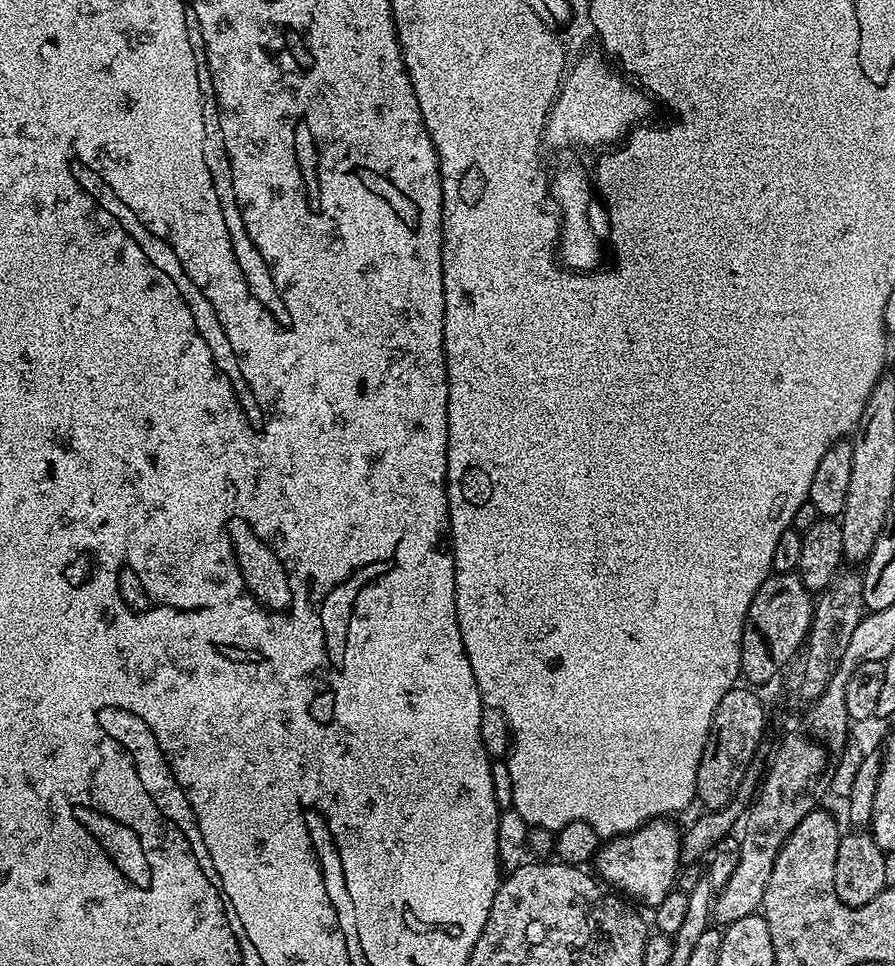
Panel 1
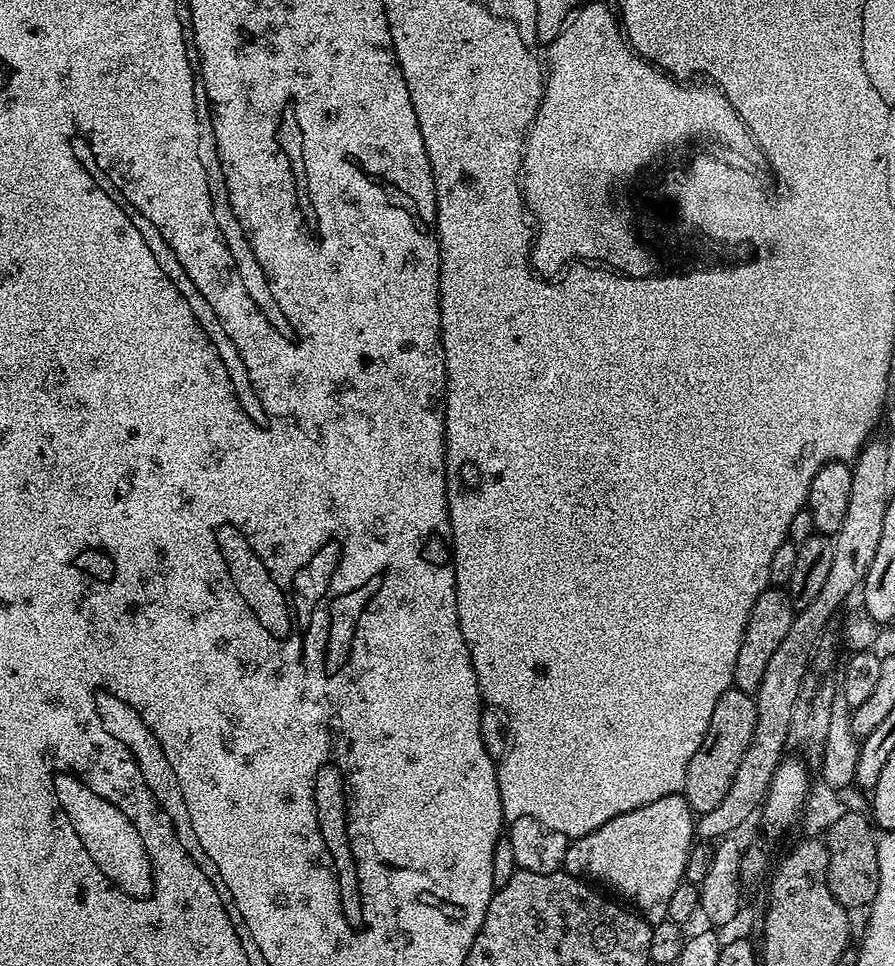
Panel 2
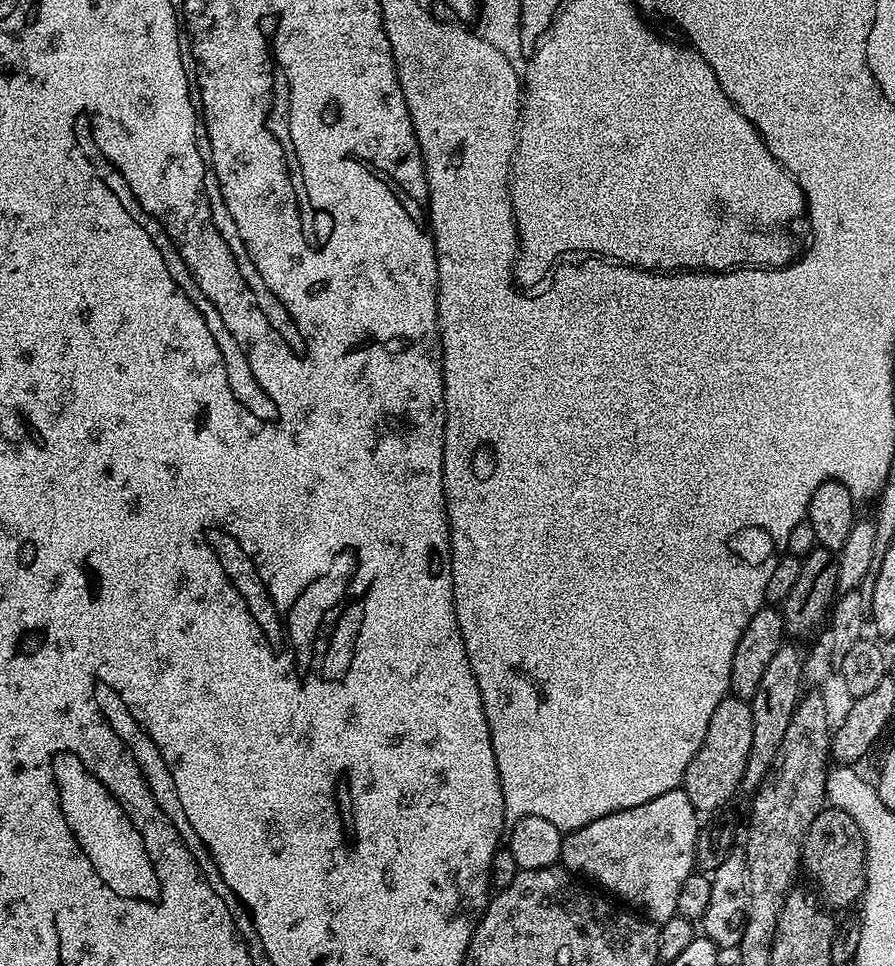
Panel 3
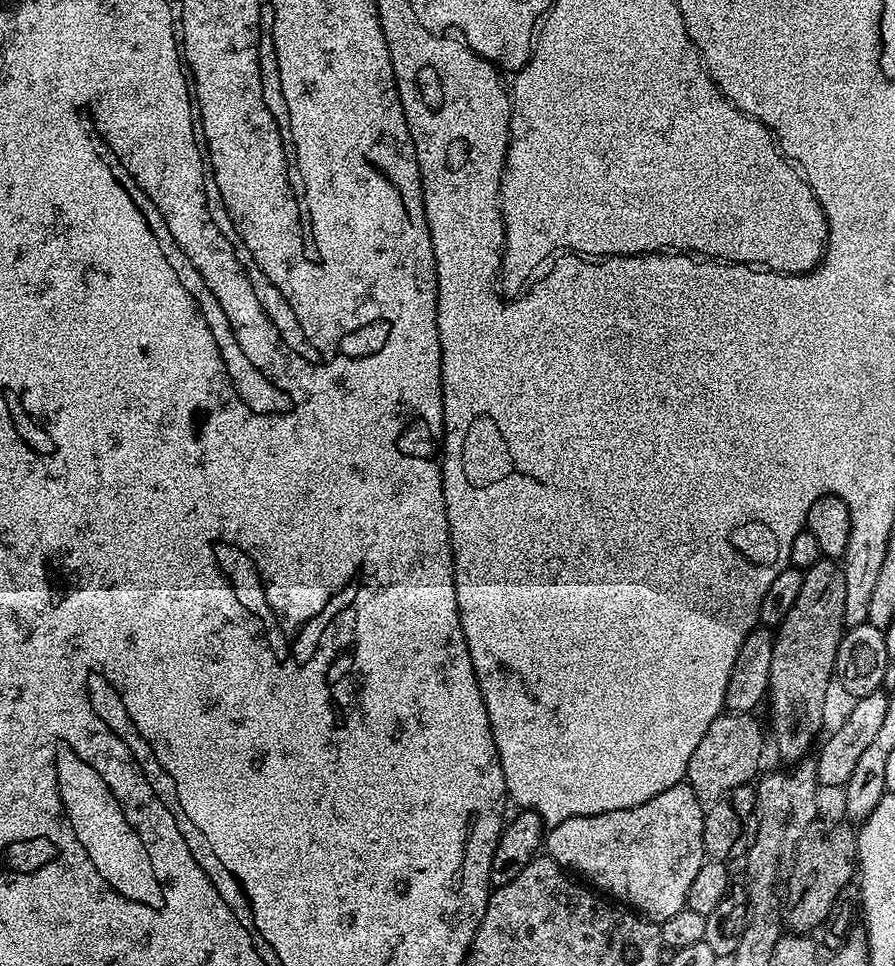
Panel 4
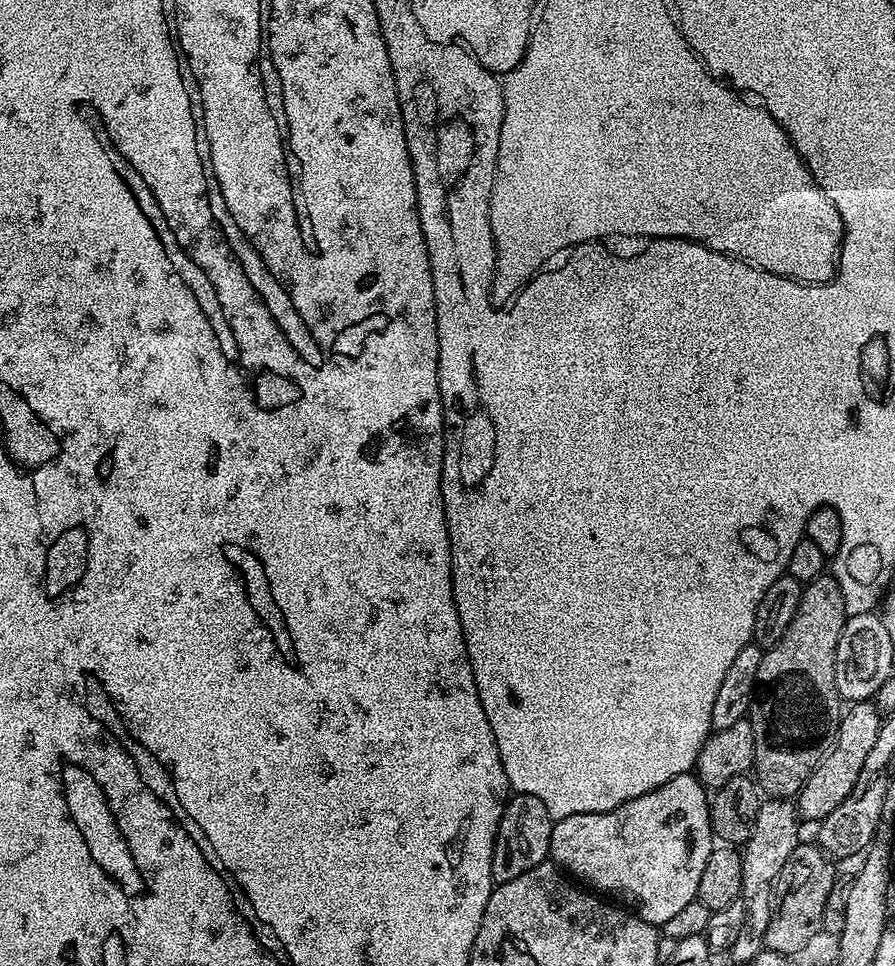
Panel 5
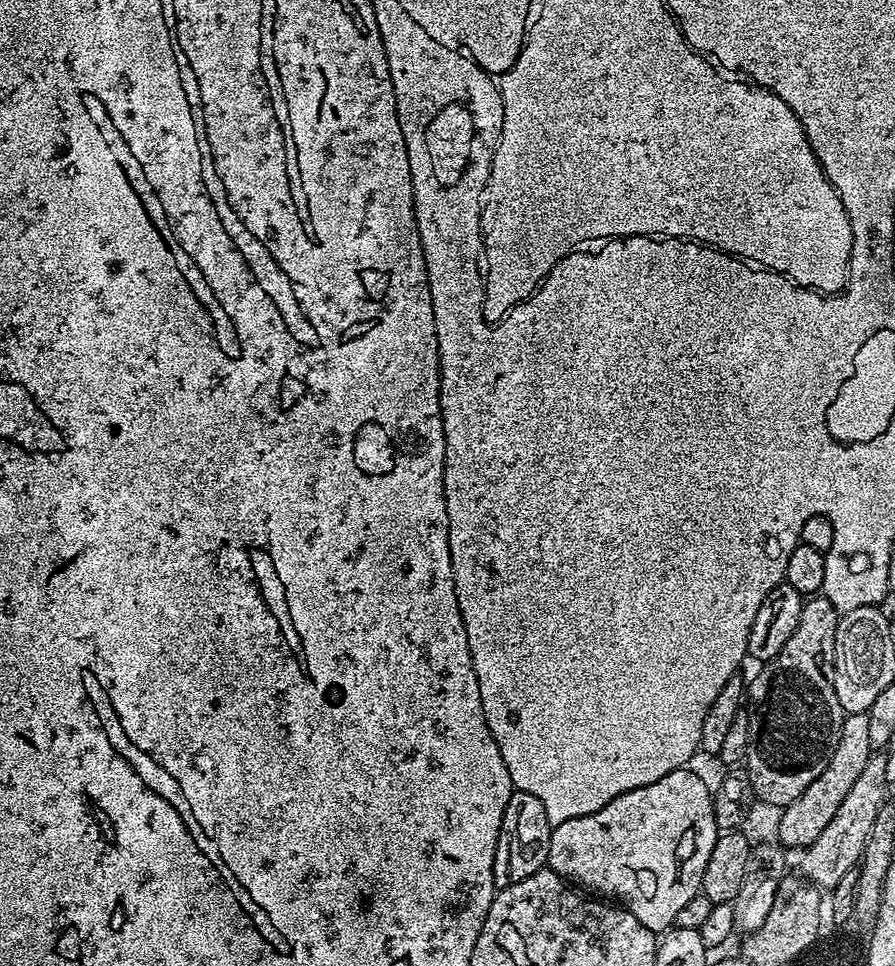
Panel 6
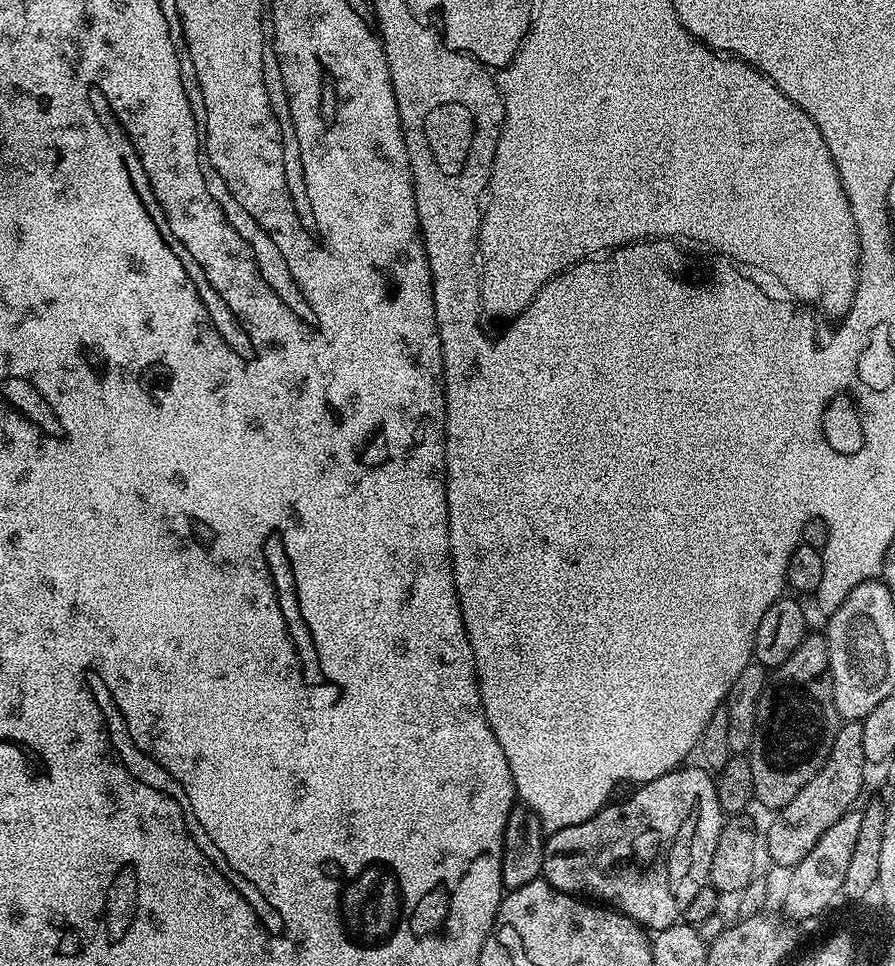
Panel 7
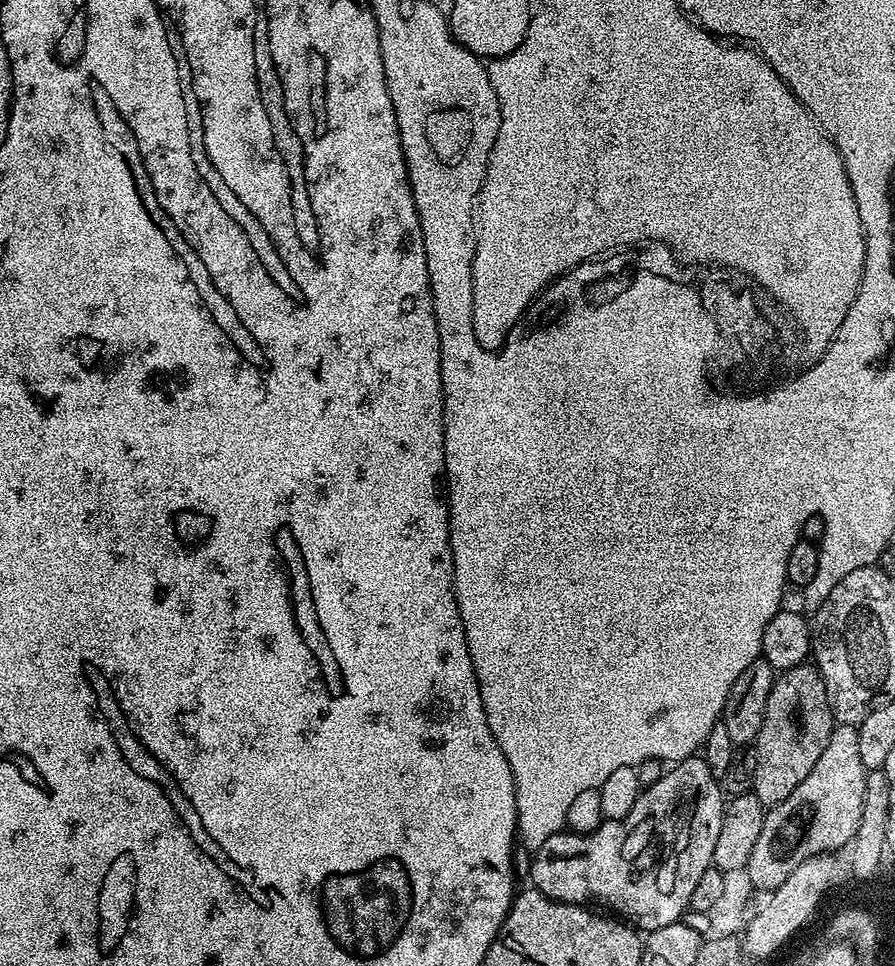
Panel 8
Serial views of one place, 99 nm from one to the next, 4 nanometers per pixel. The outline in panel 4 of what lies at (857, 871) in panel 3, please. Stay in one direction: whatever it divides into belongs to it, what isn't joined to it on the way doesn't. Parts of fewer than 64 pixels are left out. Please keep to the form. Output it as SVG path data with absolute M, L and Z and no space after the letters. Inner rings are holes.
M817 818L812 821L810 826L802 834L802 838L796 847L796 858L792 862L792 867L786 881L786 895L782 900L782 920L788 924L793 933L808 934L811 928L819 929L824 923L824 919L830 914L831 907L836 900L845 895L844 887L848 883L853 883L854 873L858 868L858 857L856 854L857 833L852 832L844 824L839 824L836 820L823 820Z

